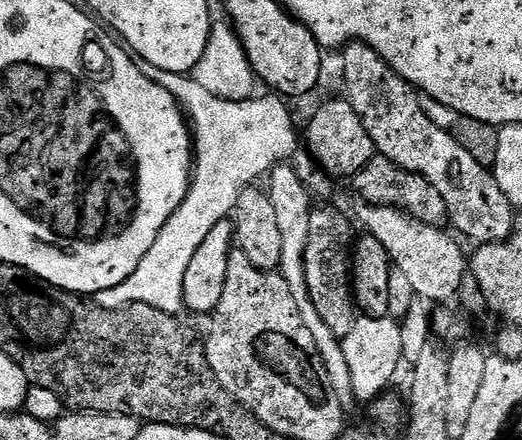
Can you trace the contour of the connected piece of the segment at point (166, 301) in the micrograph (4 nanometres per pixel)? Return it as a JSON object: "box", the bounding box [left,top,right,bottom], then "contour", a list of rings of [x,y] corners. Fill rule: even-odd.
{"box":[95,63,299,313],"contour":[[[142,63],[141,69],[151,82],[163,86],[181,105],[181,111],[191,125],[191,147],[195,163],[191,169],[189,193],[171,214],[171,218],[159,230],[155,246],[147,250],[143,262],[119,286],[96,293],[95,303],[104,308],[122,308],[128,304],[155,306],[164,312],[180,313],[183,308],[183,274],[195,250],[203,238],[215,226],[232,213],[235,202],[244,188],[271,172],[278,162],[285,162],[299,148],[299,134],[293,130],[293,118],[284,99],[277,94],[254,95],[252,100],[231,102],[227,98],[215,98],[204,86],[183,72],[159,70],[159,66]],[[298,140],[298,144],[297,144]],[[180,310],[180,311],[179,311]]]}

